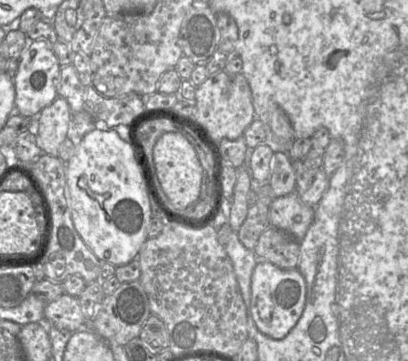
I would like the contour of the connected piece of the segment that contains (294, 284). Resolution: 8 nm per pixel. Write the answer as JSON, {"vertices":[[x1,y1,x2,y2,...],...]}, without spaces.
{"vertices":[[258,261,251,277,251,314,258,330,264,335,280,340,298,324,304,314,307,287,298,270,281,269,268,261]]}

